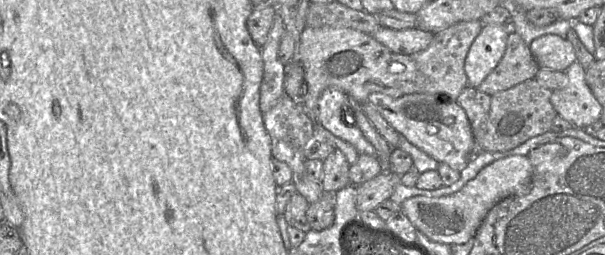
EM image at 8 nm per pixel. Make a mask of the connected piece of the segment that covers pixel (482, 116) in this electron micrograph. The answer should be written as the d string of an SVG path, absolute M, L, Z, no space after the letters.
M467 86L460 93L457 102L466 112L470 121L473 136L475 139L475 151L472 156L481 151L481 140L484 136L491 105L491 96L480 91L478 88Z

